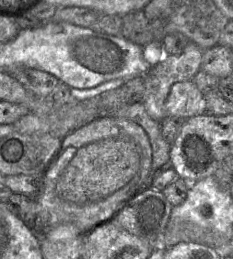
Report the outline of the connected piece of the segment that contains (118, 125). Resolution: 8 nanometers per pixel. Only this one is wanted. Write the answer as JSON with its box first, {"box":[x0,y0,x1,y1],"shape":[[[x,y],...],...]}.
{"box":[61,116,161,191],"shape":[[[105,116],[105,117],[97,118],[71,131],[66,136],[64,136],[61,139],[62,141],[61,149],[65,150],[66,148],[69,148],[69,147],[74,147],[78,149],[88,144],[99,142],[106,139],[119,139],[119,140],[129,141],[137,147],[140,153],[140,164],[139,164],[138,171],[134,175],[136,177],[134,181],[132,182],[132,190],[136,186],[141,187],[140,191],[151,188],[153,185],[154,178],[160,173],[161,168],[158,168],[156,171],[152,170],[152,174],[151,174],[153,149],[152,149],[149,136],[142,126],[126,118],[121,118],[118,116]]]}

